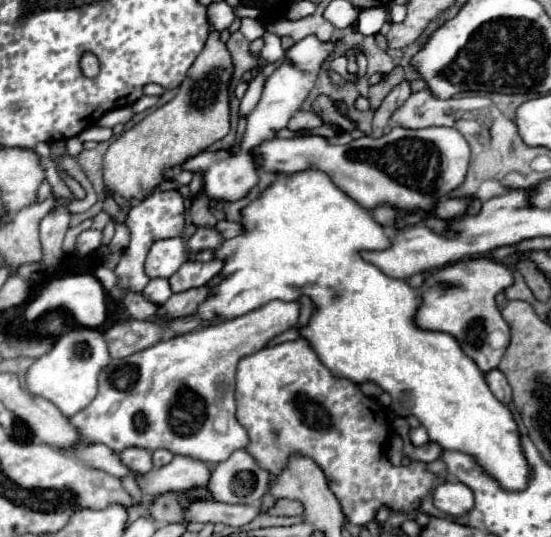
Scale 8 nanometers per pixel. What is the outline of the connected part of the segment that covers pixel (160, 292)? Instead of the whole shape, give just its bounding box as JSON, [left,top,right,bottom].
[142,277,172,305]

